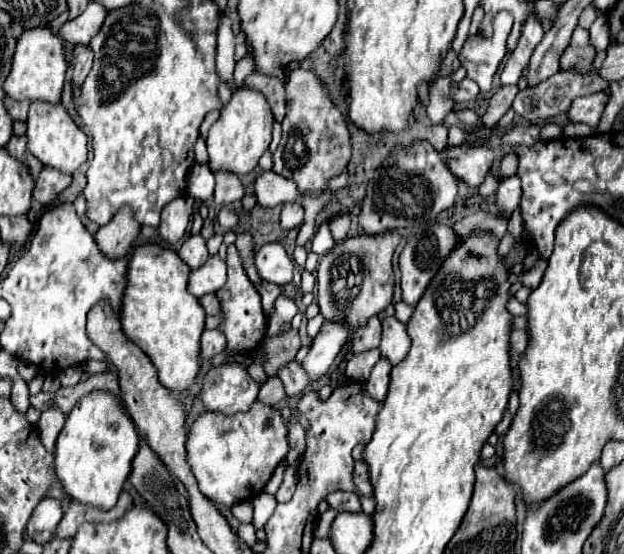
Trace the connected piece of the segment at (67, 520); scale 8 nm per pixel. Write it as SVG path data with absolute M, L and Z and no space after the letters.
M122 492L118 498L118 504L112 510L100 510L90 504L80 504L76 500L70 500L68 510L64 512L56 536L60 538L72 538L82 522L114 522L118 520L128 508L132 506L132 498L128 492Z

